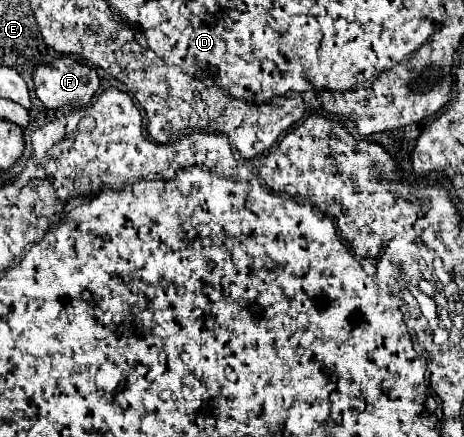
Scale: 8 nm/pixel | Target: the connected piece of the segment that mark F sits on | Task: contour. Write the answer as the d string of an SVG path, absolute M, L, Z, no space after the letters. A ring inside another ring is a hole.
M60 57L60 59L54 59L52 63L48 65L40 65L34 69L32 73L32 79L34 79L34 93L36 97L42 101L44 107L48 109L58 109L62 105L86 105L90 103L92 95L96 93L100 81L98 81L98 75L96 75L96 69L78 61L76 57Z

